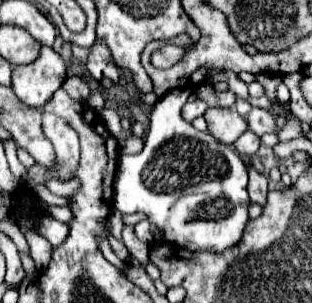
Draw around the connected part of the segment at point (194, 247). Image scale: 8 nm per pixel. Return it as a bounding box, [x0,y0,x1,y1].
[113,89,249,253]

